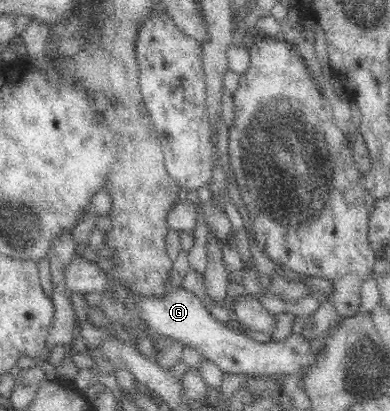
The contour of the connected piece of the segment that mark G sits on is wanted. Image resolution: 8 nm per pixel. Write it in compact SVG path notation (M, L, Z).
M173 288L164 297L158 299L139 299L133 301L134 310L141 315L151 332L165 338L171 338L197 349L202 356L214 362L227 374L277 375L294 377L298 373L305 376L316 365L316 354L311 350L310 342L299 334L291 333L286 340L272 341L269 344L258 343L249 337L236 333L233 329L213 318L202 300L185 288Z

